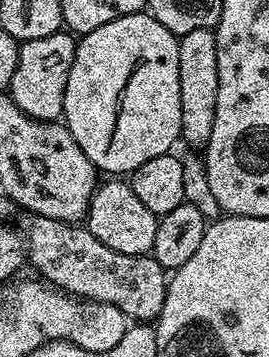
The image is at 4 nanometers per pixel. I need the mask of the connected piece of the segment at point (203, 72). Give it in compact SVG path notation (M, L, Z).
M211 29L190 31L179 38L178 91L182 99L182 127L180 135L187 148L203 151L210 143L210 131L214 131L214 111L218 107L218 47L216 35Z

